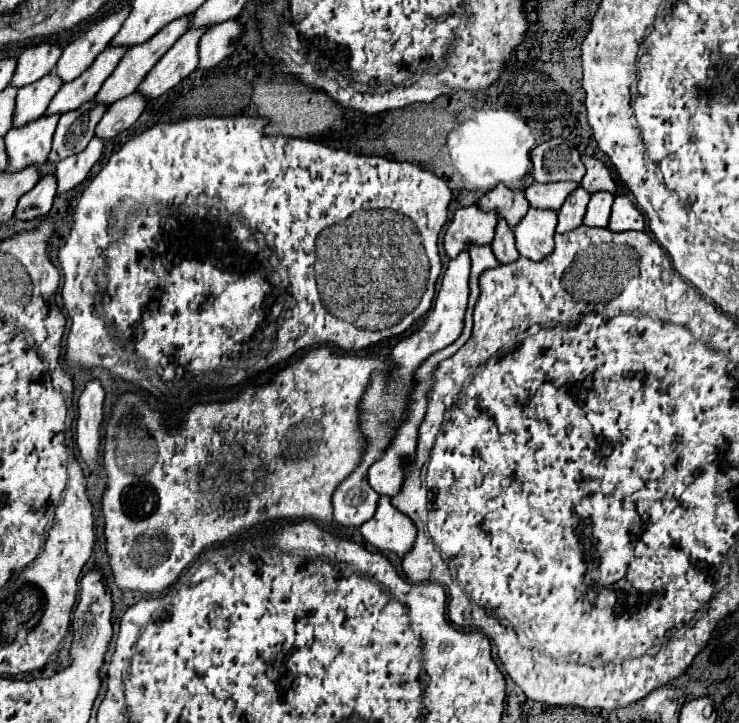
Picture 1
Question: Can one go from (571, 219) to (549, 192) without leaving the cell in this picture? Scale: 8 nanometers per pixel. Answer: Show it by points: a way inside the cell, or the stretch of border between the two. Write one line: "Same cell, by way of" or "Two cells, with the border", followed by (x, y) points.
Two cells, with the border (558, 212), (559, 209), (563, 206), (565, 199), (569, 196), (569, 193), (572, 193), (573, 191), (575, 191), (575, 189), (578, 189), (580, 186)

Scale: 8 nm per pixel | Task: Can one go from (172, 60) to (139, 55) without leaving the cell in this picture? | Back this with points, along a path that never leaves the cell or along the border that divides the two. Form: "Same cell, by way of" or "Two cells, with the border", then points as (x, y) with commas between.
Two cells, with the border (142, 84), (149, 71), (155, 67), (161, 60), (161, 57), (169, 51), (182, 35)

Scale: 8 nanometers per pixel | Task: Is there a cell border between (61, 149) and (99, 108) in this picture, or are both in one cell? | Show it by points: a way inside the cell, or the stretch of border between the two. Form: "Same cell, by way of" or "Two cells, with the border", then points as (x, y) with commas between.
Same cell, by way of (82, 139)

